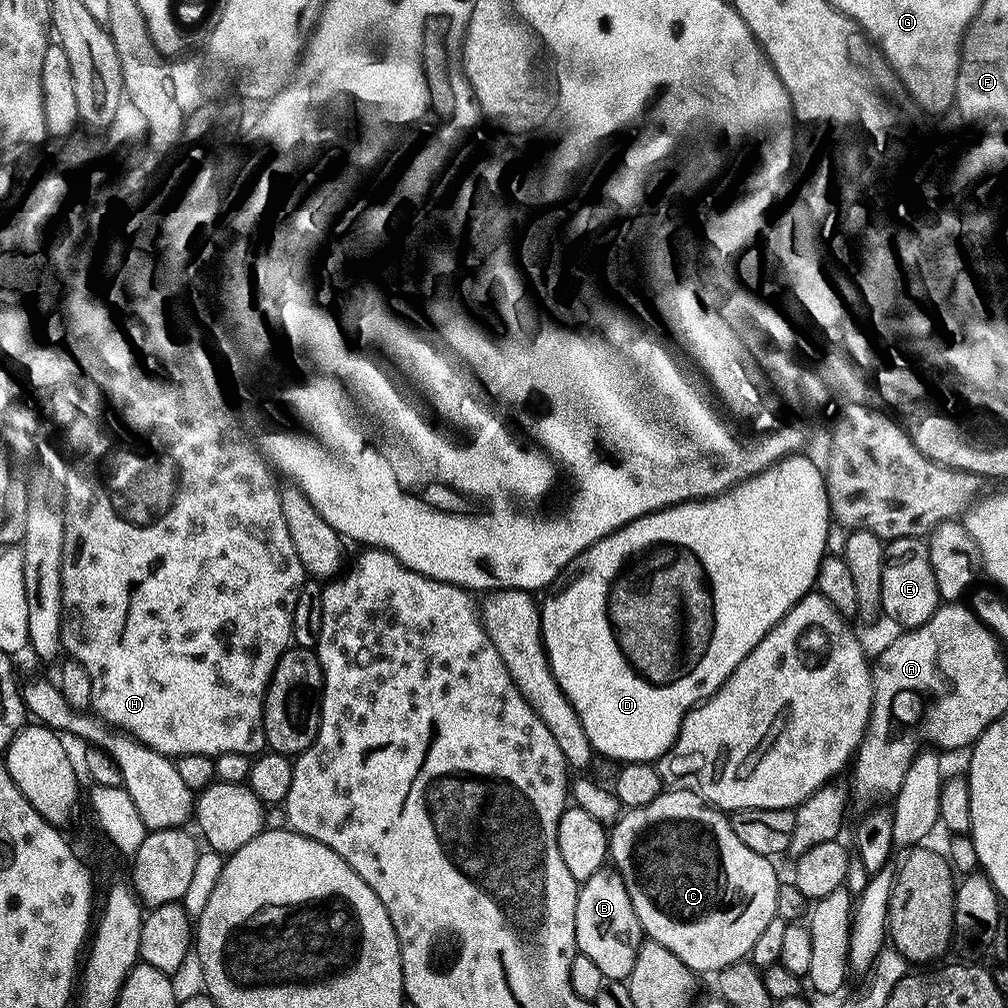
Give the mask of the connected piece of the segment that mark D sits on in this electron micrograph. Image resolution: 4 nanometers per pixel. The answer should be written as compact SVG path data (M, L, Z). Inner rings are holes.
M804 454L785 456L777 464L772 464L765 472L735 484L720 496L708 500L690 500L686 504L676 504L661 512L651 512L594 542L578 558L560 573L555 581L557 592L548 596L540 604L540 621L544 635L544 648L548 651L548 661L554 678L563 693L574 706L593 753L609 756L619 762L655 762L667 752L669 746L680 733L680 724L685 714L697 704L713 696L724 684L729 674L762 642L771 628L792 609L796 603L813 591L818 574L818 566L826 555L827 532L830 525L828 511L828 486L825 473L810 462Z

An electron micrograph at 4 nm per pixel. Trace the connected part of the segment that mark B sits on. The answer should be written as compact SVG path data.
M601 870L579 885L574 910L574 934L577 953L590 958L590 962L602 970L605 981L627 981L636 951L640 949L642 929L619 872Z

